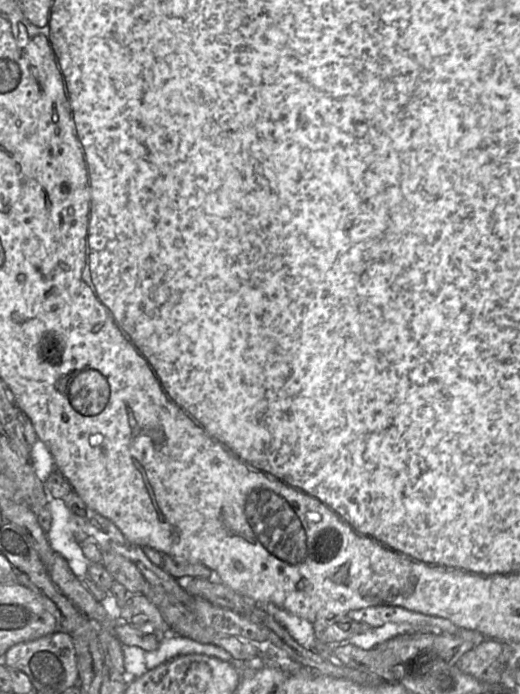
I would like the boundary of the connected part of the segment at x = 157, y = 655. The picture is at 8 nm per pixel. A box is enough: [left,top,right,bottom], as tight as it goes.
[146,633,233,670]

